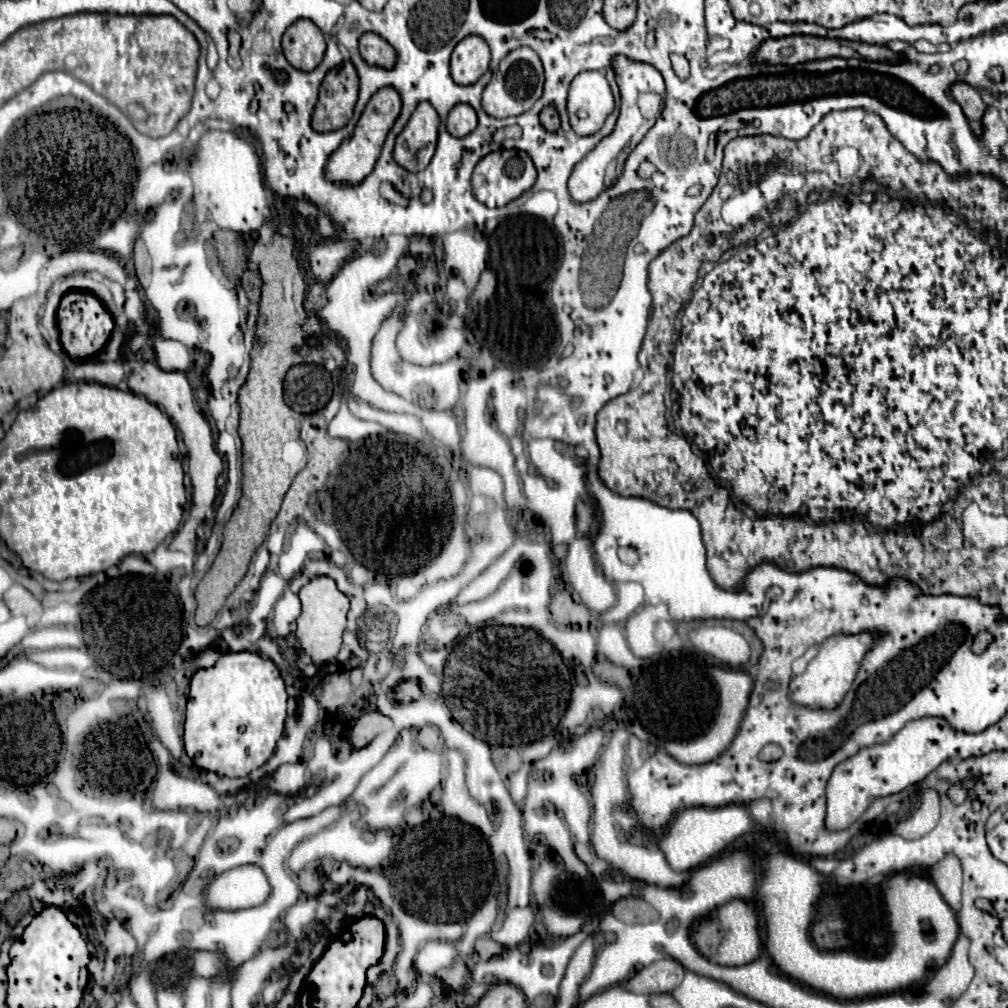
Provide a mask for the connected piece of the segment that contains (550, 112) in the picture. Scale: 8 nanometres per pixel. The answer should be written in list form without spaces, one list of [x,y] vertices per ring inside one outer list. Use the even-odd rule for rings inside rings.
[[[548,105],[548,107],[540,113],[540,123],[542,123],[542,127],[544,127],[546,131],[550,131],[550,133],[554,133],[554,131],[560,127],[558,113],[556,113],[556,109],[554,109],[552,105]]]

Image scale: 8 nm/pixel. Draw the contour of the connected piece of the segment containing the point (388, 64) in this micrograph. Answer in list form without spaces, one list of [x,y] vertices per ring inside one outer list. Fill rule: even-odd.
[[[376,33],[360,37],[360,55],[368,65],[392,69],[396,65],[396,49]]]

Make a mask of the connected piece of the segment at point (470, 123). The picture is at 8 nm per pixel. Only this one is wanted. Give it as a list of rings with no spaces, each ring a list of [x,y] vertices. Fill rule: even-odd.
[[[460,103],[450,111],[446,127],[452,137],[466,137],[468,133],[472,133],[476,129],[476,123],[478,123],[476,111],[472,107]]]

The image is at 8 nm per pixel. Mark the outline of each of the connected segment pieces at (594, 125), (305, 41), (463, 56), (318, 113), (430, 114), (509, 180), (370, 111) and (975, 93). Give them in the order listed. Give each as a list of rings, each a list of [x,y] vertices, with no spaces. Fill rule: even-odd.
[[[584,71],[574,77],[568,91],[568,117],[570,125],[578,135],[592,135],[600,131],[606,117],[614,111],[614,97],[610,85],[604,77],[604,71]]]
[[[308,19],[292,23],[282,37],[282,53],[288,63],[300,71],[312,71],[322,61],[326,39],[322,31]]]
[[[476,35],[464,37],[452,53],[450,61],[452,79],[458,85],[474,85],[488,71],[488,63],[490,51],[486,41]]]
[[[350,61],[330,69],[322,81],[312,113],[314,131],[334,131],[352,119],[358,97],[358,73]]]
[[[422,101],[414,109],[402,133],[396,137],[396,145],[394,145],[396,163],[410,173],[422,171],[434,155],[438,125],[440,125],[440,117],[436,109],[428,101]]]
[[[514,149],[492,151],[474,167],[472,173],[472,193],[486,207],[504,207],[510,201],[518,199],[534,183],[536,183],[536,167],[532,165],[532,159],[524,151],[514,151]]]
[[[386,87],[386,89],[380,89],[372,99],[370,103],[366,105],[366,111],[362,113],[354,133],[342,141],[342,145],[328,157],[328,163],[326,163],[326,179],[332,181],[332,183],[346,183],[346,185],[356,185],[360,181],[364,181],[374,165],[376,165],[376,159],[382,151],[382,145],[384,145],[384,139],[390,131],[390,127],[394,125],[396,117],[400,115],[400,97],[398,93],[392,89],[392,87]]]
[[[956,81],[956,83],[950,85],[950,95],[962,107],[962,111],[968,115],[968,121],[972,123],[972,129],[980,131],[980,127],[976,127],[976,123],[980,123],[980,115],[984,113],[982,93],[976,87],[972,87],[964,81]]]

